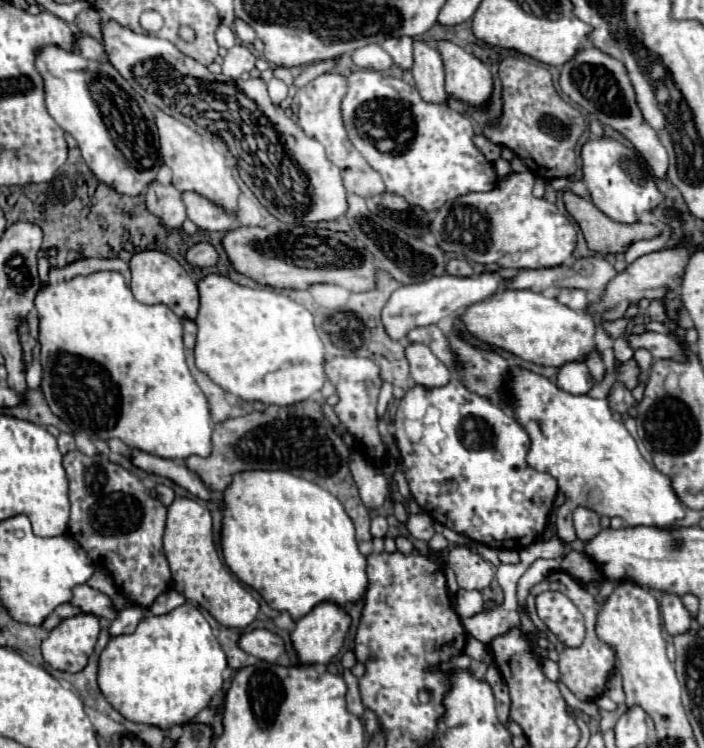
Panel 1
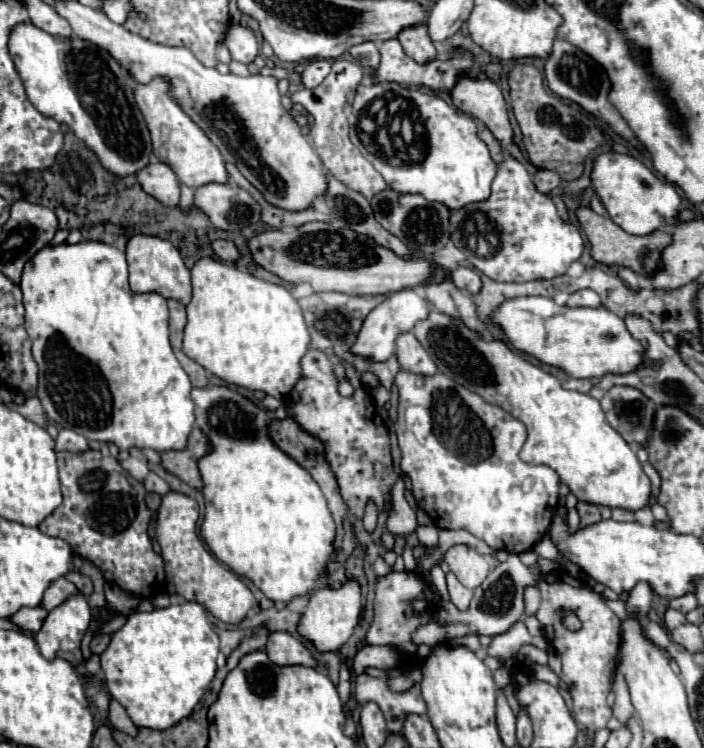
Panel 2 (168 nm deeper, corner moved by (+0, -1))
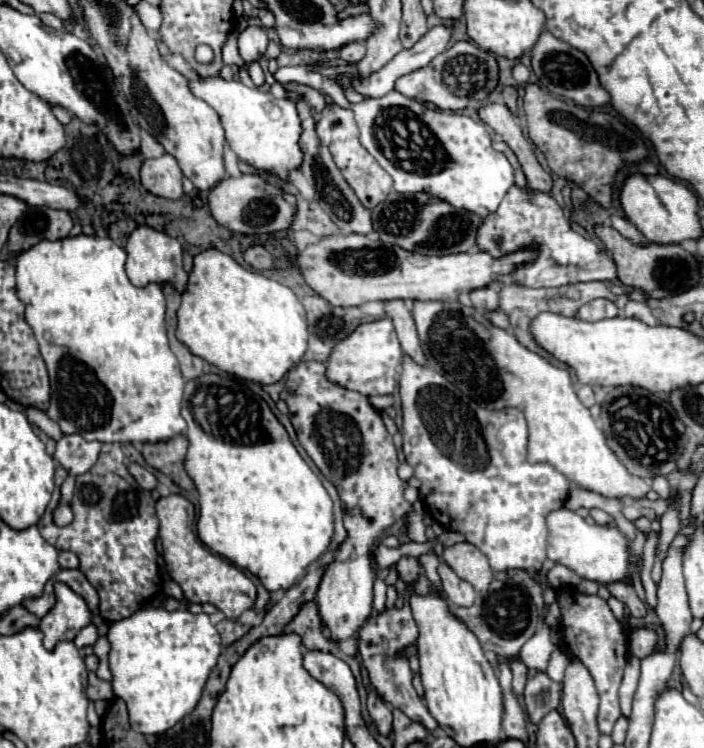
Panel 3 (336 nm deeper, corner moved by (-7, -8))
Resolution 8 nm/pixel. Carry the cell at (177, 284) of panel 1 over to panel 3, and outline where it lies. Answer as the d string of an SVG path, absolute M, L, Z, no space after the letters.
M140 225L130 233L126 253L126 273L134 285L144 287L146 283L174 283L178 291L186 289L188 273L182 269L182 247L176 237L170 237L148 225Z

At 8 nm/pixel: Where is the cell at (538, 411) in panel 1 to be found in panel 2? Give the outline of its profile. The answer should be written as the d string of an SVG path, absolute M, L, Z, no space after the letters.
M431 312L427 320L415 324L413 334L435 360L439 372L479 394L485 402L507 410L527 426L529 436L521 452L523 462L553 468L579 502L625 508L631 512L651 504L651 482L633 448L605 420L599 400L589 394L565 390L553 374L547 374L543 368L523 360L515 352L511 376L511 350L503 342L485 342L479 334L465 328L463 322L453 320L443 312Z

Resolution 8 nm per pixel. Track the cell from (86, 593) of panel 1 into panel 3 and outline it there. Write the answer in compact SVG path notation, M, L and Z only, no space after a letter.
M46 583L44 593L42 593L40 597L24 599L22 605L24 605L32 615L36 615L38 619L42 619L42 617L46 615L46 611L50 611L50 607L54 607L54 589L52 589L52 583Z

